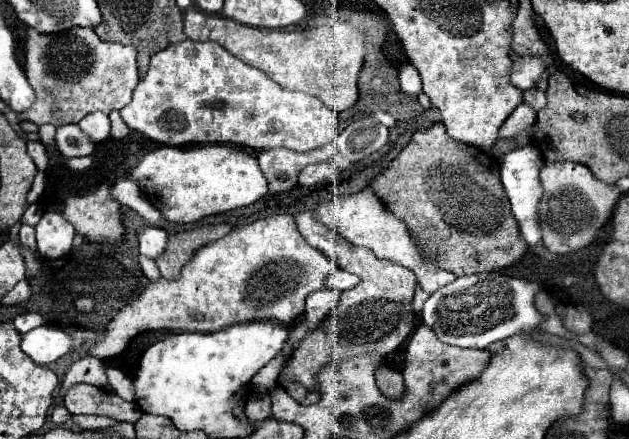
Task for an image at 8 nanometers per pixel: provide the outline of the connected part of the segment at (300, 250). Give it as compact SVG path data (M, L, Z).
M273 215L249 223L201 247L193 255L193 261L183 267L179 279L149 283L135 303L117 311L103 339L87 353L99 359L115 357L143 331L211 333L235 323L263 319L291 327L305 313L307 295L325 287L335 265L331 257L311 247L301 237L293 215Z

